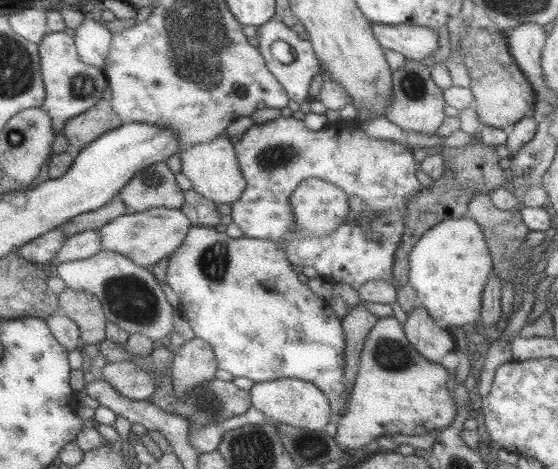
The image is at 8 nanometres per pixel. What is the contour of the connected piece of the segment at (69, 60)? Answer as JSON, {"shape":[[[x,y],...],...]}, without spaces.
{"shape":[[[62,31],[49,32],[39,46],[41,70],[46,96],[41,108],[51,117],[53,129],[62,132],[68,119],[94,107],[108,89],[103,68],[93,67],[79,59],[73,37]]]}

